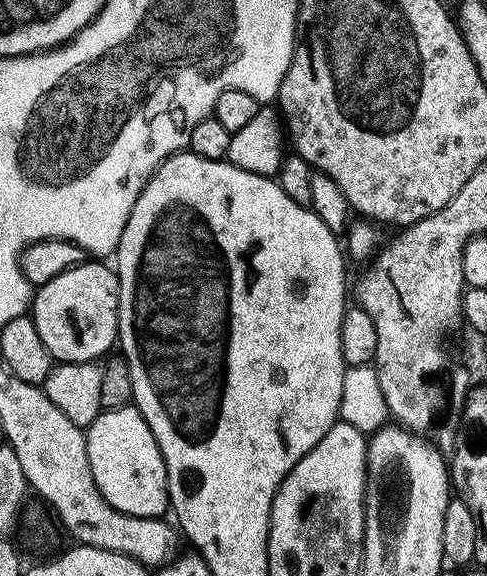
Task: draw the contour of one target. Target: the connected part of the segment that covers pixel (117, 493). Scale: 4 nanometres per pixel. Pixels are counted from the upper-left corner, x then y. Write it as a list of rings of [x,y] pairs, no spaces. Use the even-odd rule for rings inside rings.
[[[132,404],[116,410],[103,410],[95,417],[93,424],[86,427],[85,433],[89,464],[93,468],[93,480],[108,504],[113,509],[125,512],[129,516],[163,518],[169,510],[165,460],[161,456],[161,448],[157,448],[157,440],[149,428],[149,424],[145,424],[138,408]]]

